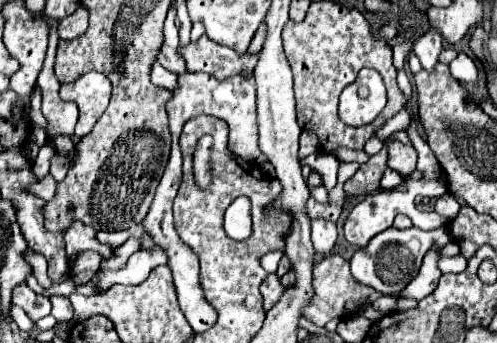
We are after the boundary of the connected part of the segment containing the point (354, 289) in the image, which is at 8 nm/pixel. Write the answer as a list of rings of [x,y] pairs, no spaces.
[[[329,255],[325,257],[321,263],[315,263],[313,265],[313,287],[315,287],[315,295],[311,299],[311,305],[305,309],[303,317],[309,319],[311,323],[315,323],[317,327],[323,327],[327,325],[331,319],[347,319],[351,315],[359,315],[357,311],[355,313],[347,313],[345,311],[345,303],[347,301],[355,301],[355,303],[365,303],[369,299],[369,295],[375,293],[375,289],[371,287],[365,287],[365,285],[359,285],[351,273],[349,273],[349,263],[339,257],[339,255]]]

